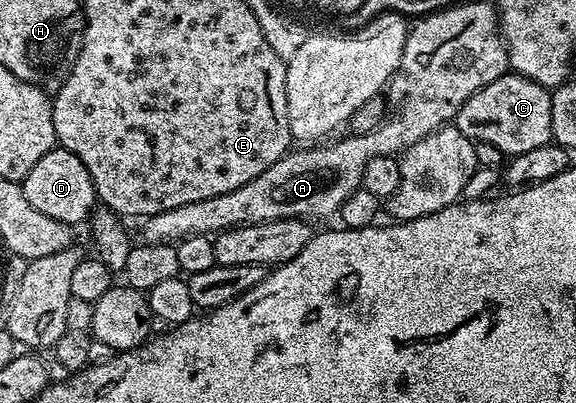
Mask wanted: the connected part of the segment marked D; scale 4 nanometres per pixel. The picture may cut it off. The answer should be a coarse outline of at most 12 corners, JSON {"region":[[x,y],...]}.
{"region":[[60,145],[20,184],[23,197],[70,225],[98,202],[91,173]]}

